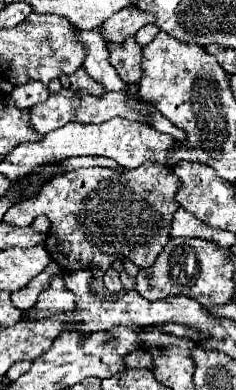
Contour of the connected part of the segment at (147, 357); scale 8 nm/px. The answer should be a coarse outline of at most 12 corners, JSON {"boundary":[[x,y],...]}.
{"boundary":[[135,350],[125,358],[127,368],[147,368],[151,372],[153,358],[147,350]]}

